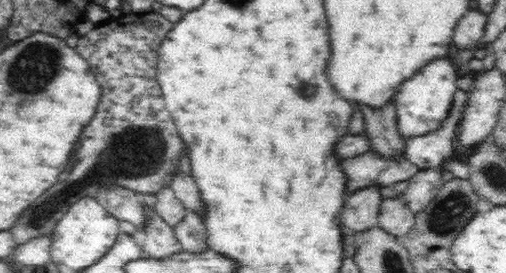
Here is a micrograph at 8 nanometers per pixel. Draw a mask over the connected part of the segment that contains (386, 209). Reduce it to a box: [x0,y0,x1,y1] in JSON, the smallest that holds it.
[377,195,415,237]

